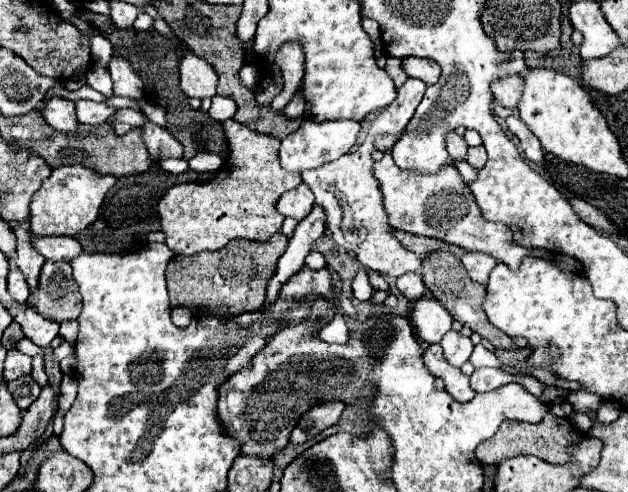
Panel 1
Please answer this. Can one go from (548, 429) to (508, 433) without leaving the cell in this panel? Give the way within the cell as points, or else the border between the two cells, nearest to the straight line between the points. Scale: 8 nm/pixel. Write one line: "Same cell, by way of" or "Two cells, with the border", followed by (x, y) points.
Same cell, by way of (528, 433)

